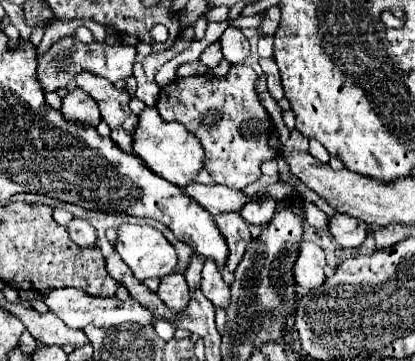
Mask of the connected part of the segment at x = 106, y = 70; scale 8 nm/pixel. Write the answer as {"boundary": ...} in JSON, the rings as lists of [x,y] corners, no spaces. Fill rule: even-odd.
{"boundary":[[[68,36],[68,38],[58,40],[56,44],[52,44],[52,48],[38,60],[36,76],[38,76],[38,82],[40,82],[44,92],[54,92],[58,86],[66,86],[66,84],[74,82],[74,76],[82,70],[90,70],[96,76],[104,76],[106,80],[116,84],[118,80],[126,80],[132,76],[134,62],[136,62],[136,48],[134,46],[126,46],[126,44],[110,46],[104,42],[82,44],[74,36]]]}

